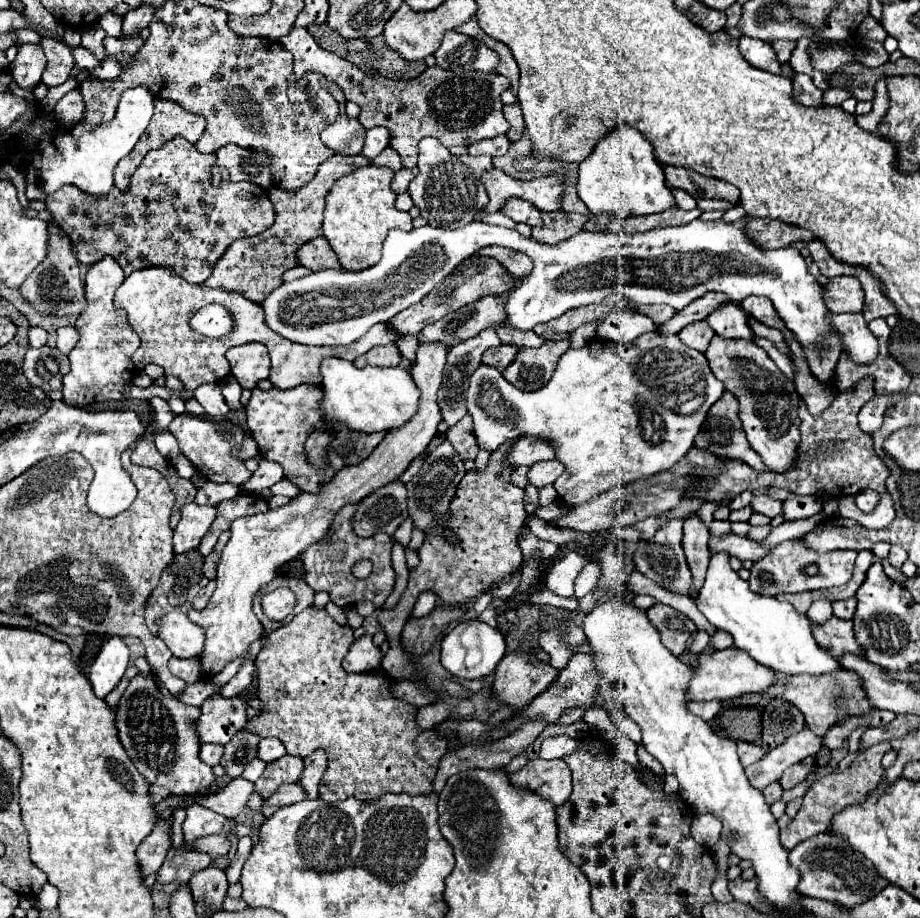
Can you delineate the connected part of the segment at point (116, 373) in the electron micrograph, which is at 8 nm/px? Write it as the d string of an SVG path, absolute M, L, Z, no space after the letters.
M105 257L103 261L93 263L87 271L87 307L75 321L81 339L69 353L71 371L63 377L63 401L69 405L85 407L93 401L119 401L123 399L123 387L131 383L135 373L131 357L139 347L139 337L125 317L125 311L115 307L115 291L119 289L121 281L125 281L125 275L113 257Z

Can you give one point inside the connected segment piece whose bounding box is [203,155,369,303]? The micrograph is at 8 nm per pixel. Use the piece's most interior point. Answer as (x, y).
(253, 265)

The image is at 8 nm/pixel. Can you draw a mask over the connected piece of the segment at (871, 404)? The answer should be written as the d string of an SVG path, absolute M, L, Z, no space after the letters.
M875 395L873 399L869 399L859 411L859 427L867 433L873 433L875 429L879 429L883 425L887 407L899 399L901 399L901 395L891 395L891 397L877 397Z

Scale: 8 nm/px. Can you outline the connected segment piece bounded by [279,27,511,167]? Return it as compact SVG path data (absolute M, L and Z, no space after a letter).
M293 27L289 35L281 37L279 43L293 53L295 57L295 77L297 81L303 79L305 73L319 73L323 75L327 81L333 81L337 83L343 93L345 93L345 99L347 101L353 101L361 107L361 113L359 113L359 121L365 129L371 129L371 127L377 127L377 125L383 125L389 129L391 133L391 147L395 151L399 151L399 155L403 157L403 167L415 167L417 165L417 157L419 157L419 149L417 149L417 143L423 139L423 137L437 137L447 149L449 147L455 147L455 145L471 145L479 139L491 139L491 137L497 137L501 135L499 133L499 95L511 87L509 79L505 79L503 75L499 73L453 73L453 71L445 71L441 67L427 67L417 79L409 79L409 81L393 81L393 79L387 79L387 77L381 77L381 75L365 75L359 67L347 63L345 59L321 49L315 39L307 33L307 29L299 29L299 27Z

